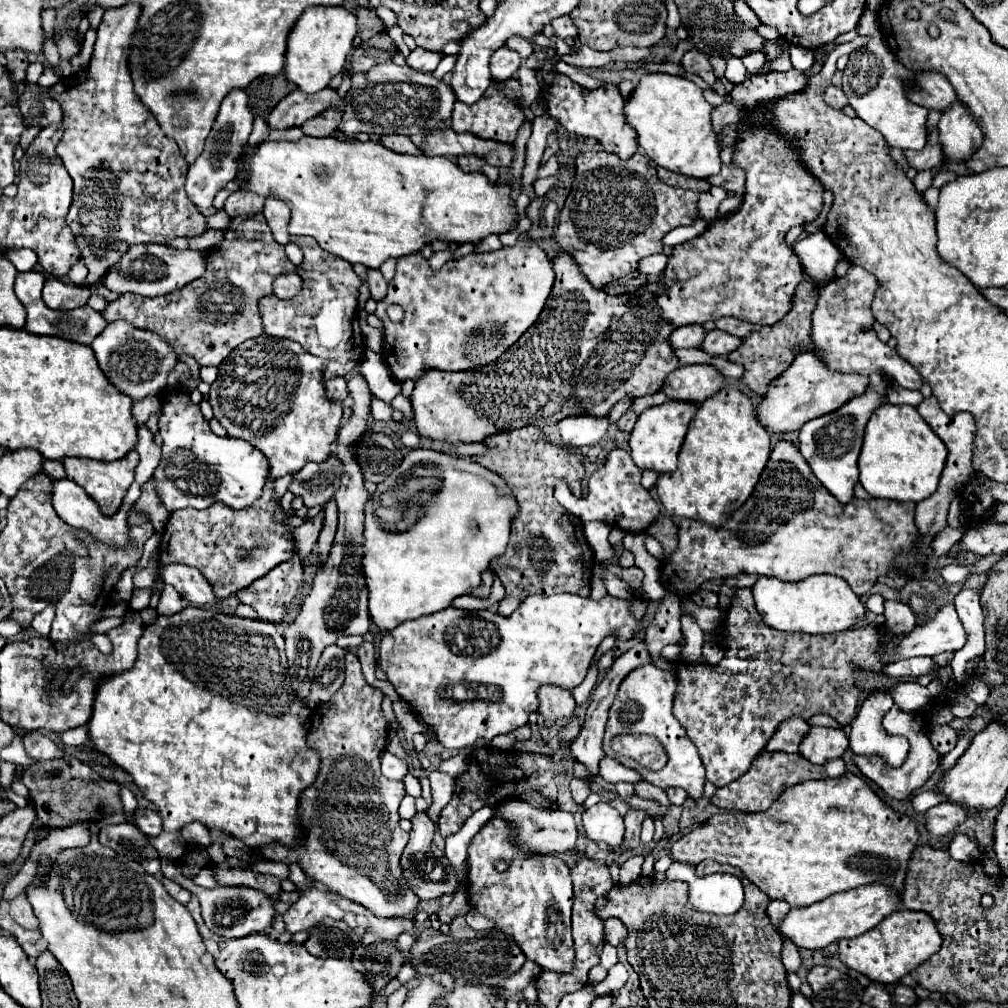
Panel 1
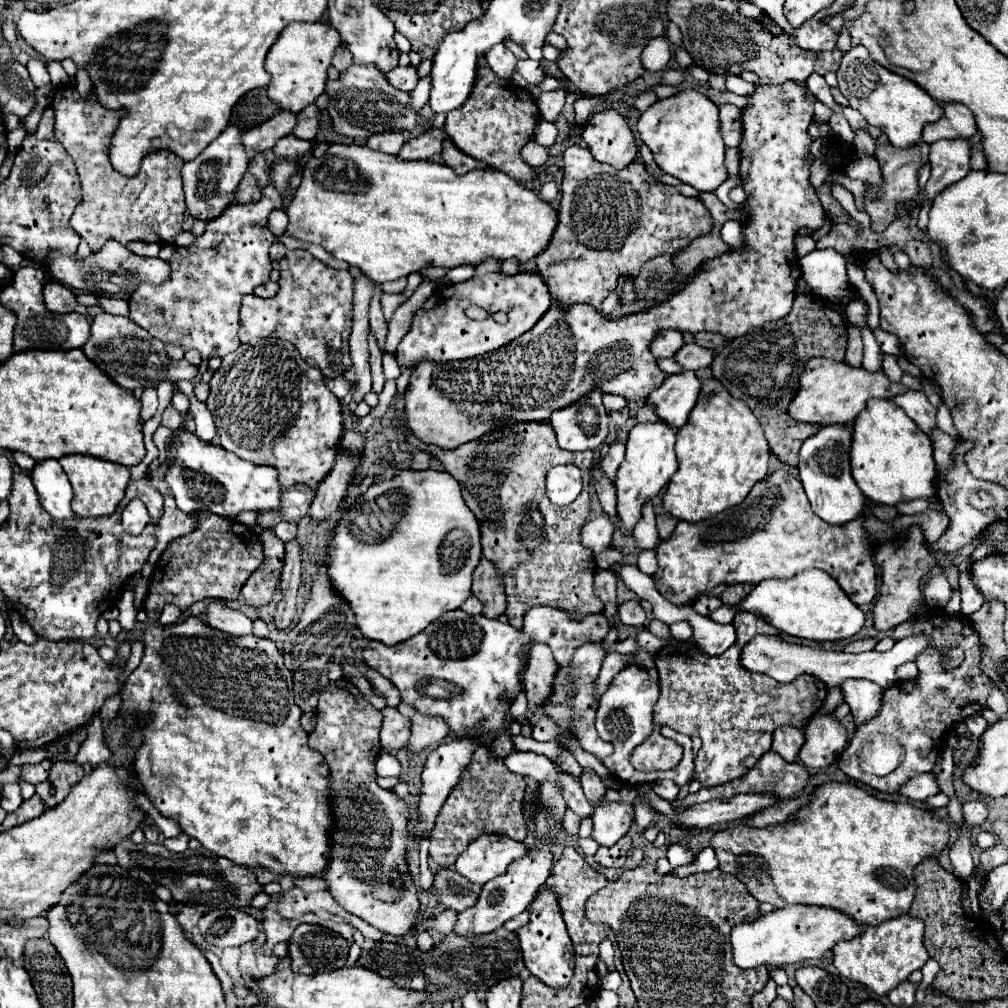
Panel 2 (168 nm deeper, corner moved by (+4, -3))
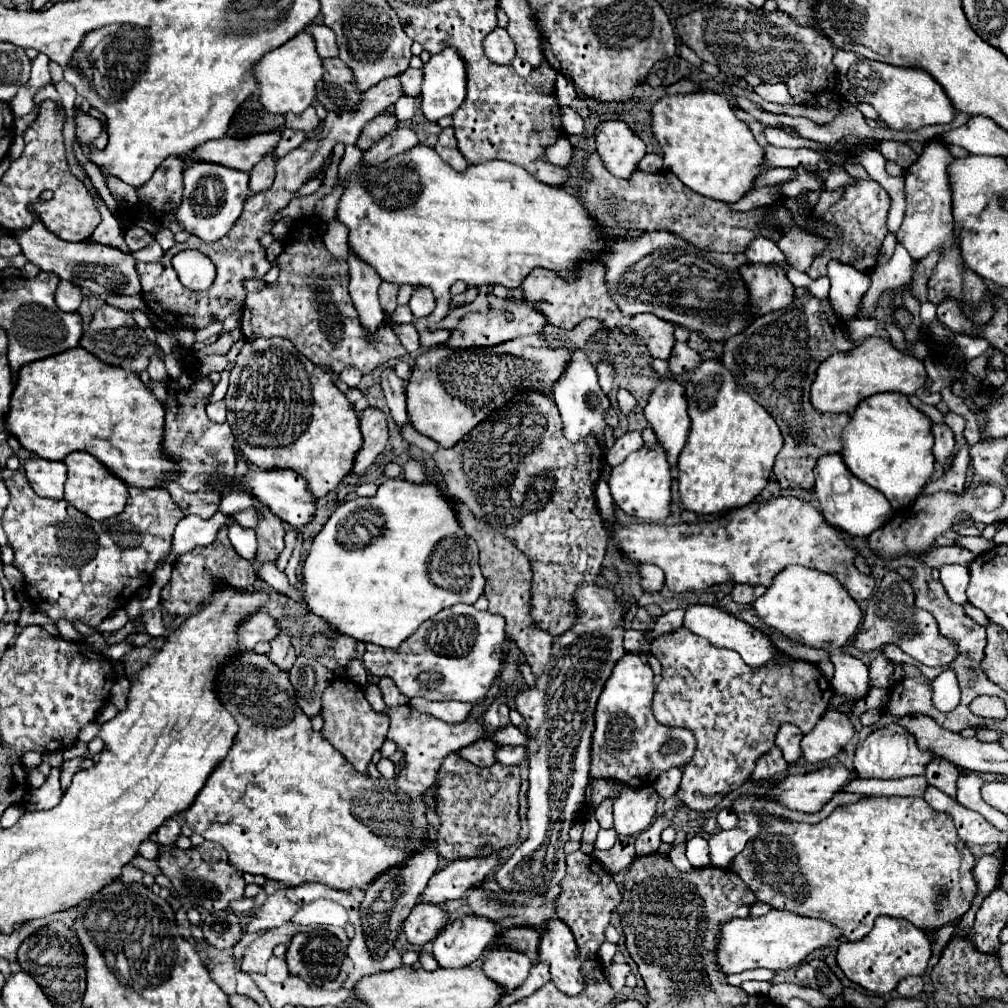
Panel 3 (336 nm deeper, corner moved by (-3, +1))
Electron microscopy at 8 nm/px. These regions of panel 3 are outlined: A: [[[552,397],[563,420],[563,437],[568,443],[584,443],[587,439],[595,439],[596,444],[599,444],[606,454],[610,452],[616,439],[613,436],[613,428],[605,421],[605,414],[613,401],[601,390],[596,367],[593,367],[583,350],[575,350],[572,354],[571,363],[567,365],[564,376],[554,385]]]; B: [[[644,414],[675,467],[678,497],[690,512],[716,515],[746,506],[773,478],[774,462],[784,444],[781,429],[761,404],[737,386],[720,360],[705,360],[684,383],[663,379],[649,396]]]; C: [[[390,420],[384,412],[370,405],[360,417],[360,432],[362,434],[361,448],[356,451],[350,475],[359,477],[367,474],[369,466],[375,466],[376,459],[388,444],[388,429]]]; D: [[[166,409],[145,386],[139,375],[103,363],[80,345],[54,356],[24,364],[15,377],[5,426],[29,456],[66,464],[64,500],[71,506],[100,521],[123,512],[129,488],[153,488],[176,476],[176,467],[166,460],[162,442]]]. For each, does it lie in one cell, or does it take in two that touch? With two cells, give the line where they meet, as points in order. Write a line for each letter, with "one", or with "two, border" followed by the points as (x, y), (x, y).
A: one
B: two, border (684, 383), (690, 426), (685, 444), (677, 456), (675, 467)
C: one
D: two, border (62, 461), (71, 451), (86, 451), (94, 455), (130, 486)

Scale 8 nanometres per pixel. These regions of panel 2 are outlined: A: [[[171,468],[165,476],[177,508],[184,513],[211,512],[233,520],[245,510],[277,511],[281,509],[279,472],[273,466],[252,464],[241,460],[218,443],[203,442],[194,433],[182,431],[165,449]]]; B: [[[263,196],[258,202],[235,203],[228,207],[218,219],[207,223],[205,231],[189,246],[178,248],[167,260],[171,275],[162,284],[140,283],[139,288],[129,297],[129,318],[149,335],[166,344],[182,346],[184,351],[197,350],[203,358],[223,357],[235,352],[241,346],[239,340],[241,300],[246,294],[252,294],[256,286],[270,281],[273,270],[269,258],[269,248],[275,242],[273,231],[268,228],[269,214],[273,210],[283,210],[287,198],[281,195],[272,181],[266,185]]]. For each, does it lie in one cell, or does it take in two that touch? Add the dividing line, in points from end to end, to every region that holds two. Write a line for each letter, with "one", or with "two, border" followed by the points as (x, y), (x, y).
A: one
B: one

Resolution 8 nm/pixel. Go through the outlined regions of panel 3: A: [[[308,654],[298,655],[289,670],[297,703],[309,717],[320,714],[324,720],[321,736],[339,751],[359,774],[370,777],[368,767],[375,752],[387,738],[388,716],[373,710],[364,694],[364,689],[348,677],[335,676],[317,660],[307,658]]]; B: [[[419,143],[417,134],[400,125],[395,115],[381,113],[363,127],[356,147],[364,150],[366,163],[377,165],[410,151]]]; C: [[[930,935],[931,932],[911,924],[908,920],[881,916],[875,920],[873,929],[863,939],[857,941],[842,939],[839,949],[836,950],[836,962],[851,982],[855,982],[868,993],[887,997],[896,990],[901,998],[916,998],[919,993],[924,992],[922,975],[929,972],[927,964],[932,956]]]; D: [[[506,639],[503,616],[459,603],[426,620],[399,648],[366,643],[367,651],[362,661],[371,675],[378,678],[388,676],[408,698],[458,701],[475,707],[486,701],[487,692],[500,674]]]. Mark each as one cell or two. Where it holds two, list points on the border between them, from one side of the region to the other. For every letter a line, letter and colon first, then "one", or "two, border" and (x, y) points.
A: two, border (335, 676), (326, 685), (321, 694), (320, 713)
B: two, border (399, 124), (377, 143), (364, 151)
C: two, border (921, 977), (914, 975), (904, 977), (897, 984), (896, 989)
D: one

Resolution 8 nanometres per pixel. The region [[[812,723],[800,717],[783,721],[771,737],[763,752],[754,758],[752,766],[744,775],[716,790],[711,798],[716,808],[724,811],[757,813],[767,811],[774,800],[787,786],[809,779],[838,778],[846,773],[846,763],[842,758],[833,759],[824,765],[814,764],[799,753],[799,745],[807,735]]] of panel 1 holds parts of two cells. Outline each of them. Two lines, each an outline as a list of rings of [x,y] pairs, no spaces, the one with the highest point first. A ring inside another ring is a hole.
[[[791,717],[783,721],[764,751],[770,753],[777,751],[783,753],[799,752],[799,745],[803,741],[803,737],[807,735],[811,725],[812,723],[800,717]]]
[[[763,751],[754,758],[752,766],[744,775],[728,785],[718,788],[711,801],[716,808],[724,811],[743,813],[767,811],[787,786],[809,779],[838,778],[844,773],[846,773],[846,763],[842,758],[833,759],[824,765],[817,765],[805,759],[799,752],[783,753],[777,751],[770,753]]]

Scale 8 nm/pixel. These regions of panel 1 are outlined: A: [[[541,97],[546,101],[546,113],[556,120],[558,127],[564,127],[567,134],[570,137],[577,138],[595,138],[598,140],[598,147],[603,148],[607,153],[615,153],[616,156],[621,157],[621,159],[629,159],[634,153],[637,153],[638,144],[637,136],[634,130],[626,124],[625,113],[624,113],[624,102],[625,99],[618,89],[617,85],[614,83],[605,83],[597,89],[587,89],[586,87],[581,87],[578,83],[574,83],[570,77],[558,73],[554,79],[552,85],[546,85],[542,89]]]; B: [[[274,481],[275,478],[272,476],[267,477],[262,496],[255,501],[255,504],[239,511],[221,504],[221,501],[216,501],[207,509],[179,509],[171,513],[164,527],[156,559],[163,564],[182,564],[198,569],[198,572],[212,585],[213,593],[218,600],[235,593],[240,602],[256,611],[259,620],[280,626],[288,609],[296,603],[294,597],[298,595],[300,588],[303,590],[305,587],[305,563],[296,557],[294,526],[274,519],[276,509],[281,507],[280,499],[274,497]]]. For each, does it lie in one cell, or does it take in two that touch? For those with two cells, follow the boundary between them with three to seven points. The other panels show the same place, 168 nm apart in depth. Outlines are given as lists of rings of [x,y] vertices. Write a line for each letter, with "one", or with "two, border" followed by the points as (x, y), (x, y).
A: one
B: two, border (295, 557), (279, 562), (235, 593)

